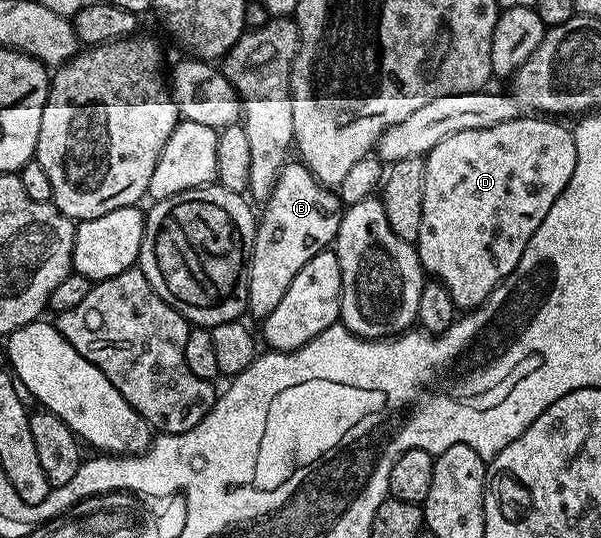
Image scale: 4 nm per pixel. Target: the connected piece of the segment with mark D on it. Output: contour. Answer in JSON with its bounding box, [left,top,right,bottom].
[417,117,577,309]

